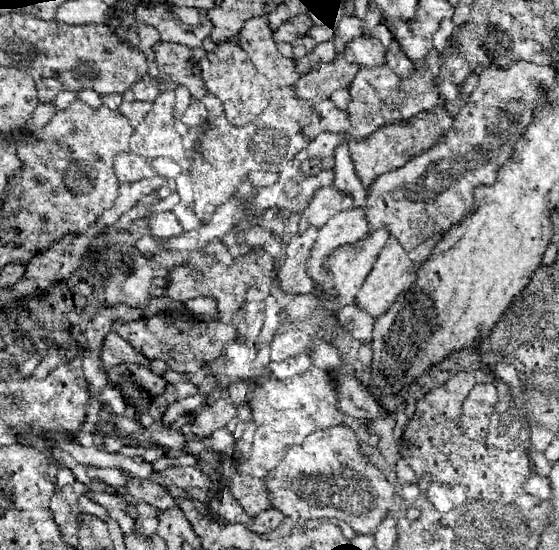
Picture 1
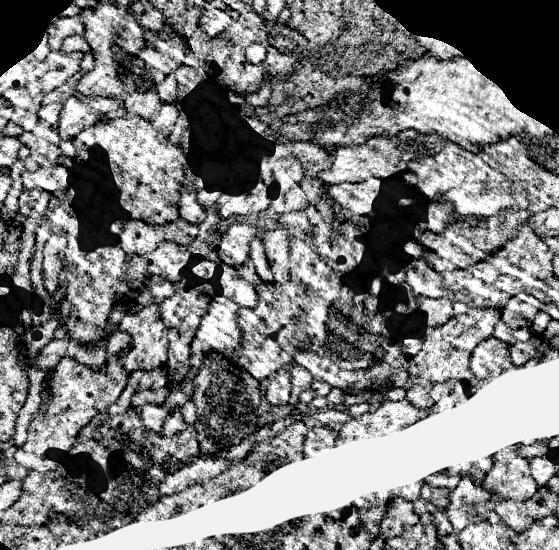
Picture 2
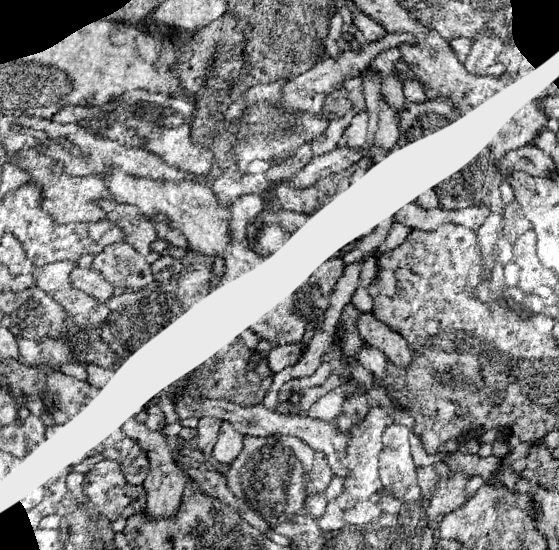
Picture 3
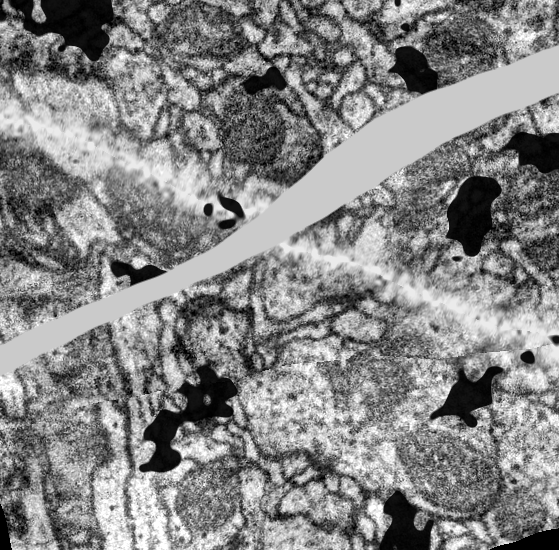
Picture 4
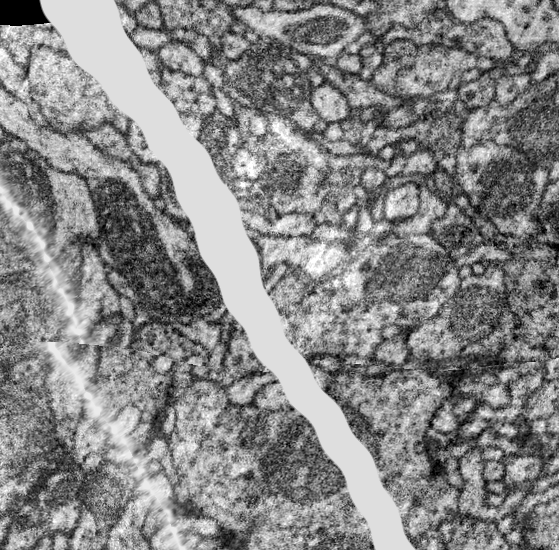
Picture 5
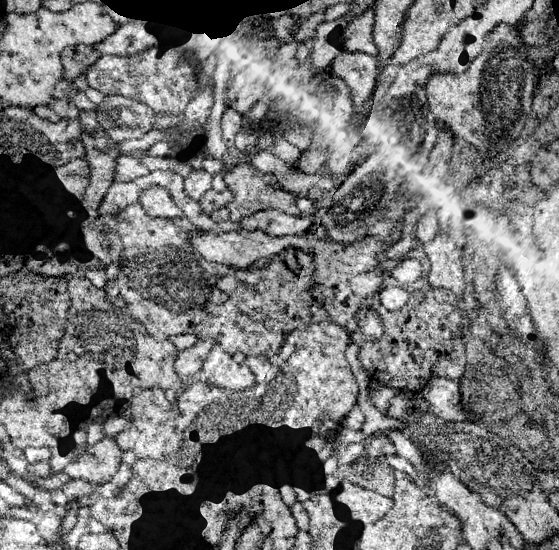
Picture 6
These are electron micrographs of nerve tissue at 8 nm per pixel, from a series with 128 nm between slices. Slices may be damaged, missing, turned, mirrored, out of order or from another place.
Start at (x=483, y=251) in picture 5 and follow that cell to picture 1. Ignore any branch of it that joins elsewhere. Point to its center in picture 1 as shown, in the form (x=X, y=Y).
(x=186, y=342)

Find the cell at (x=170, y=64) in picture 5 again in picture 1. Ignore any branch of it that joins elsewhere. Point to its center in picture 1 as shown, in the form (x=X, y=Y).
(x=367, y=51)

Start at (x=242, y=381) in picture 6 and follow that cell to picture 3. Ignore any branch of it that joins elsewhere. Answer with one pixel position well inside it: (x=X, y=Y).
(x=374, y=332)

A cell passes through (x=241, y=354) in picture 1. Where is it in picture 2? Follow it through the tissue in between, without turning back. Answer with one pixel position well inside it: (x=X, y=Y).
(x=234, y=247)

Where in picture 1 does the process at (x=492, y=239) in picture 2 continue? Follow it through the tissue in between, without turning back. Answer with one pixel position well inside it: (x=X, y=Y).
(x=384, y=151)

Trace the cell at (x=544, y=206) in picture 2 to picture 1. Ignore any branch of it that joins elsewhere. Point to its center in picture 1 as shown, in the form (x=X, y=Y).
(x=435, y=190)

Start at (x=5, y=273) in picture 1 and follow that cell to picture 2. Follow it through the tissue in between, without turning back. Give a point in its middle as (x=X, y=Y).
(x=204, y=469)

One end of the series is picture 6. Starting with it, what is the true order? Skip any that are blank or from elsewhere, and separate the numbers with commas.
6, 5, 4, 3, 2, 1

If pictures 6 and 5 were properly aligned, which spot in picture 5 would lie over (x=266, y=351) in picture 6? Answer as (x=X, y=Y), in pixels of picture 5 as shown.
(x=312, y=352)

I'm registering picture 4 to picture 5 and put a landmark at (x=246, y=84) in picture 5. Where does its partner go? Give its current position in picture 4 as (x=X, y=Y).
(x=183, y=43)

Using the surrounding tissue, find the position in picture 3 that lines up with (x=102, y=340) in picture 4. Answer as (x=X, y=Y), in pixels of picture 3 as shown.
(x=233, y=99)

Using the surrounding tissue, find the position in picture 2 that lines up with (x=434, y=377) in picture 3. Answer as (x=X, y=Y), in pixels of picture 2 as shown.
(x=102, y=265)

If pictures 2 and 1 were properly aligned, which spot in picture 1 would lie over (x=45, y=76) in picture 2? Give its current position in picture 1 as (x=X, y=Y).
(x=301, y=549)

